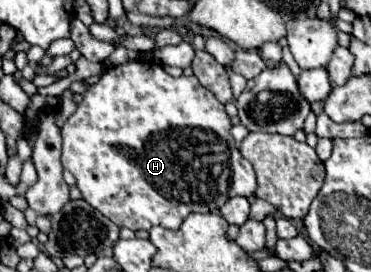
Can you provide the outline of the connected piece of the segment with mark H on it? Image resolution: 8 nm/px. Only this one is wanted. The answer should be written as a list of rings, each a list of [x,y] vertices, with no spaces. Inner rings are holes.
[[[151,60],[107,68],[99,82],[85,90],[81,104],[67,118],[61,136],[63,168],[75,176],[83,200],[117,226],[131,228],[133,232],[149,230],[151,226],[179,230],[189,214],[215,214],[229,198],[251,198],[257,188],[253,166],[241,156],[231,138],[231,122],[225,106],[195,76],[173,78],[161,64]]]

